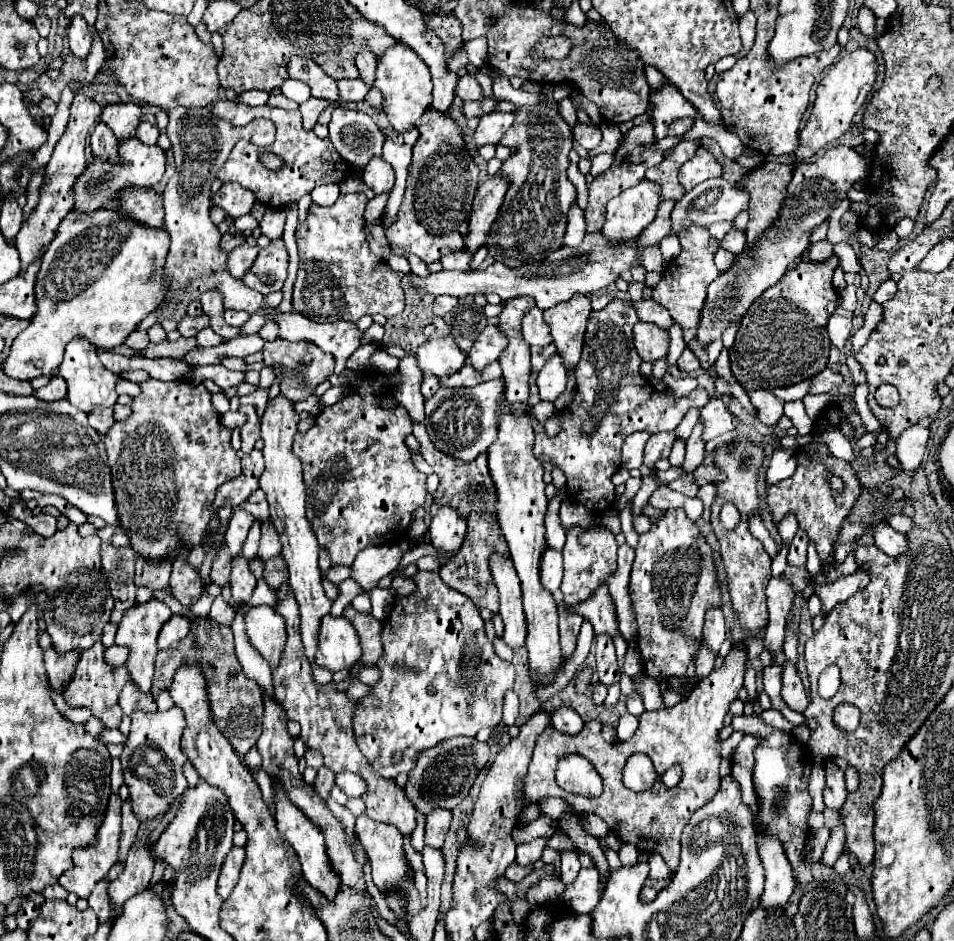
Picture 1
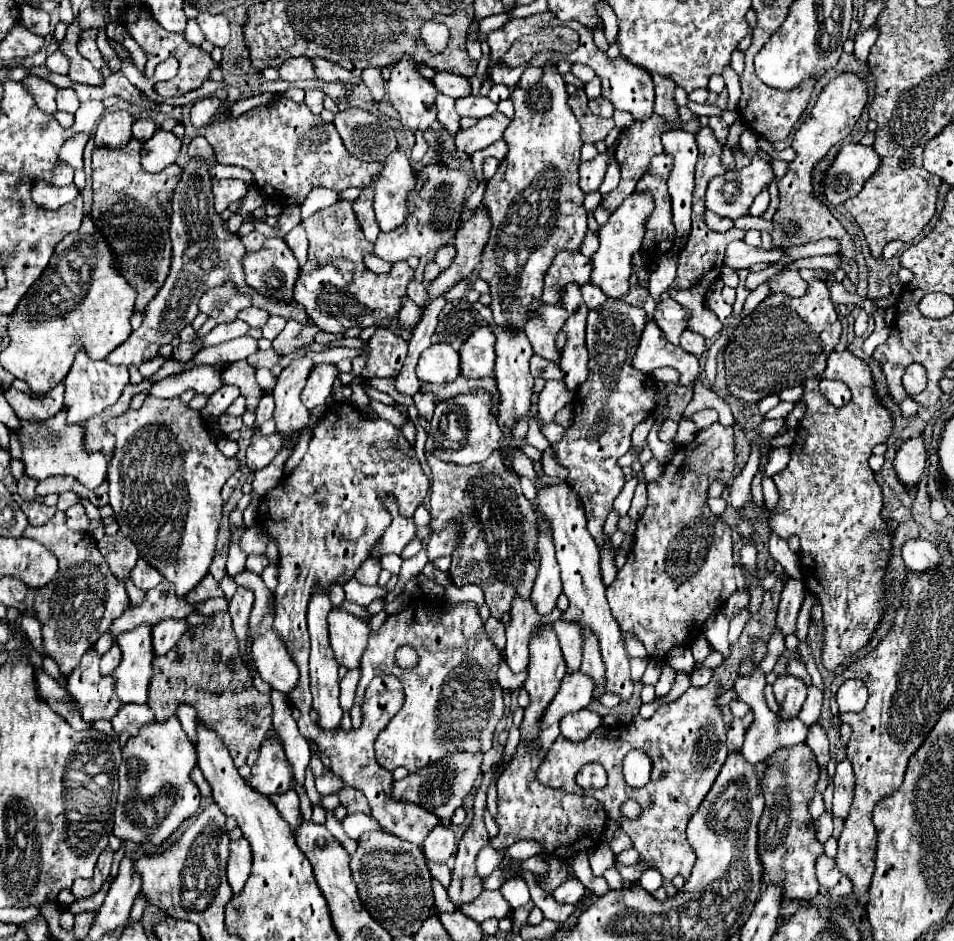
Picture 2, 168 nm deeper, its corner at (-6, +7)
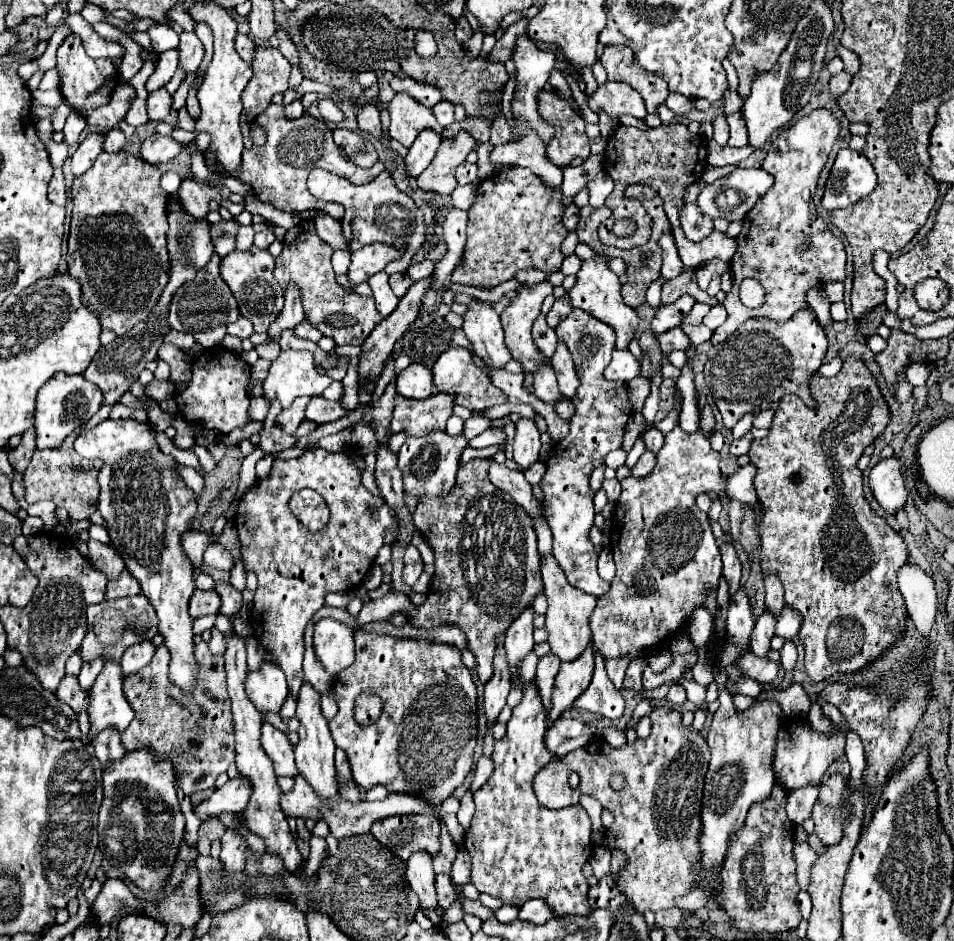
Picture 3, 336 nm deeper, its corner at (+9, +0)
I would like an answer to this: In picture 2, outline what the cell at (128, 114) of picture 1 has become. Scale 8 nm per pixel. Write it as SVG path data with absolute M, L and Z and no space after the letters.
M111 111L105 113L101 123L97 125L97 131L93 135L95 147L109 147L109 149L119 149L121 145L127 145L131 139L131 125L133 125L133 115L127 111Z

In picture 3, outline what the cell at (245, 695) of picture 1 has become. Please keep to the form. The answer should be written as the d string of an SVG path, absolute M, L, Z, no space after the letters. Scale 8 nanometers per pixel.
M204 640L194 646L194 656L198 664L198 678L192 694L186 694L170 682L170 650L164 644L158 646L152 662L142 668L142 672L136 672L124 680L126 700L136 716L122 732L122 744L126 750L152 748L158 760L168 756L178 774L178 786L186 796L214 788L216 778L228 770L236 756L236 730L226 694L224 658L212 654Z

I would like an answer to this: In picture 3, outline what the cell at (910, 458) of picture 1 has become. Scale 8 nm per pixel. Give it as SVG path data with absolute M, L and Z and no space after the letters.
M896 456L880 460L870 470L870 488L874 492L874 498L886 512L894 514L904 506L908 494L900 472L900 460Z

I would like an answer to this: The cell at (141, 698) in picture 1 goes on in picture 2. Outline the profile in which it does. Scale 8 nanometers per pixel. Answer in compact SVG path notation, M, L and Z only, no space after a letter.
M131 703L131 705L121 705L121 709L111 719L111 725L113 725L113 731L117 733L117 737L121 733L135 737L139 733L139 729L151 721L153 721L153 713L147 705Z

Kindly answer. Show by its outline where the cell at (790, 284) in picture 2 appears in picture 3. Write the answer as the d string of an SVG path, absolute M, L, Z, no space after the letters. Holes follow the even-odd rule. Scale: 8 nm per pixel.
M818 108L814 112L810 112L808 116L800 118L792 128L786 128L780 132L780 136L770 144L770 150L762 162L762 168L774 176L774 186L756 202L756 206L752 208L752 212L748 212L748 216L744 218L744 226L742 232L738 234L738 248L736 248L736 256L732 256L730 262L730 270L734 274L734 284L732 290L726 294L724 300L724 308L728 312L726 322L712 334L712 344L718 344L722 340L726 340L742 322L746 322L748 318L756 318L756 316L768 316L772 320L788 320L794 316L794 312L798 312L800 308L808 308L806 304L806 290L812 286L822 288L826 280L840 280L844 282L846 278L846 252L844 252L844 244L830 232L830 228L826 226L826 222L816 214L814 202L812 202L812 194L816 190L816 182L818 182L818 174L824 168L828 154L838 138L840 132L840 120L836 118L836 114L828 108ZM744 278L754 278L758 280L764 290L766 290L766 302L760 308L746 308L740 302L740 284Z

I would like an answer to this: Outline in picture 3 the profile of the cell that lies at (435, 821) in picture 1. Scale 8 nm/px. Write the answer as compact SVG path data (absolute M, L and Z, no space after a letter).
M416 852L406 862L406 878L410 888L420 898L420 908L436 908L436 890L434 890L434 870L432 856L428 852Z

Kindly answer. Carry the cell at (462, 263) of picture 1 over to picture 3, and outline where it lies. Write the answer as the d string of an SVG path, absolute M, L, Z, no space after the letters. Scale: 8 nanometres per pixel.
M432 260L416 262L416 264L412 264L412 266L406 270L406 274L408 274L414 282L418 282L418 280L422 280L422 278L430 276L432 272L434 272L434 262L432 262Z

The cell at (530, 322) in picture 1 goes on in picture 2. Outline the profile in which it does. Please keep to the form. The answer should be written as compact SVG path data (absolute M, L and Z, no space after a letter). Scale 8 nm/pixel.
M547 305L537 309L537 317L527 321L523 327L525 335L529 337L533 351L553 363L561 361L561 351L555 347L555 335L565 325L569 313L561 305Z

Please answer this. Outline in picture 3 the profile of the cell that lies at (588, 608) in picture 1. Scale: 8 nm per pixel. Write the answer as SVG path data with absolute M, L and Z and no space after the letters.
M496 648L494 654L494 674L484 686L484 710L490 722L496 720L500 710L506 704L506 696L510 692L510 672L508 672L508 660L506 650Z

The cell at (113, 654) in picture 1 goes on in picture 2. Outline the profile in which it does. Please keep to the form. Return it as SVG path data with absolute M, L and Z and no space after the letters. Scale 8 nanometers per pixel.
M113 645L113 647L101 657L101 667L99 667L99 671L101 671L103 675L111 675L111 671L119 665L119 661L121 661L121 649L119 649L117 645Z

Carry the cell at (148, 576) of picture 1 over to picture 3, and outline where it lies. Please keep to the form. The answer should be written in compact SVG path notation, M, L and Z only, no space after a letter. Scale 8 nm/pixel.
M124 568L116 580L108 582L108 592L106 592L108 600L116 600L116 598L124 598L124 596L136 596L136 594L140 594L140 584L128 572L128 568Z

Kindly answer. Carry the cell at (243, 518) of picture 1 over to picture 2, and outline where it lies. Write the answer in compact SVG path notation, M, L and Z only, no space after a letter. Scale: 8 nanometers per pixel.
M245 527L235 529L233 535L231 535L233 543L231 543L231 549L229 549L229 559L227 559L227 575L229 577L235 577L235 575L245 571L245 559L247 559L247 555L241 553L241 549L239 549L239 537L243 535L243 531L245 531Z

